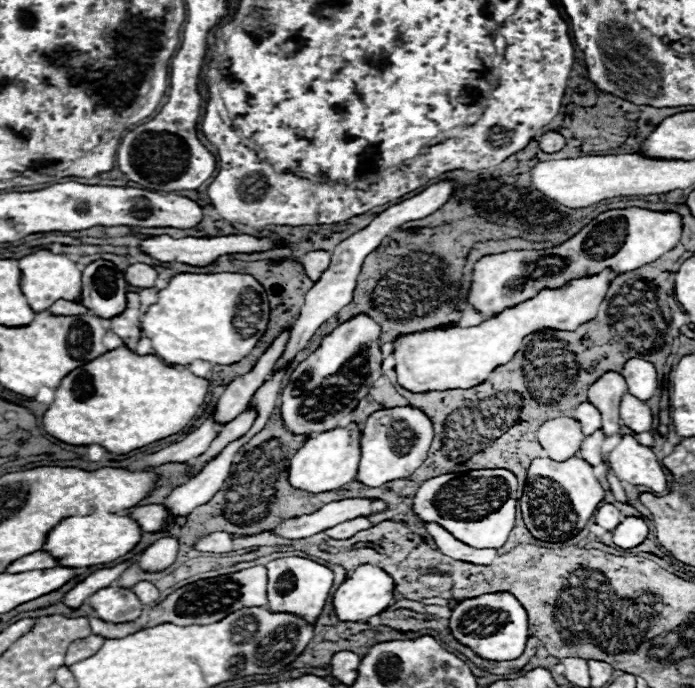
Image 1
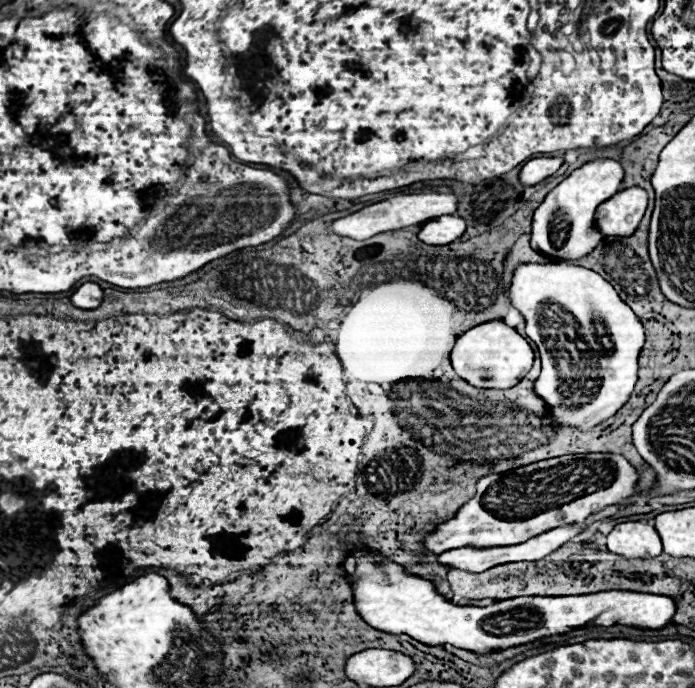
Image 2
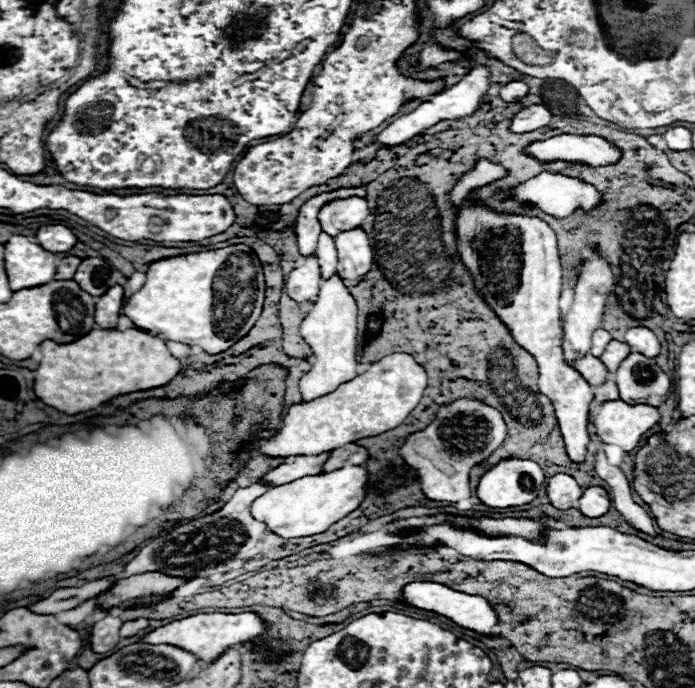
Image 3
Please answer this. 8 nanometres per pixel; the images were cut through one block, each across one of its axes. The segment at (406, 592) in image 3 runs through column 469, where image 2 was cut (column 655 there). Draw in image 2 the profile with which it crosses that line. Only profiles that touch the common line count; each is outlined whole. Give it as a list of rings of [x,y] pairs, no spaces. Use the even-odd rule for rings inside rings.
[[[358,544],[350,548],[346,558],[356,562],[354,572],[346,574],[346,578],[354,592],[356,610],[366,624],[380,628],[382,632],[408,632],[408,636],[424,644],[452,644],[476,654],[528,644],[542,636],[564,634],[592,620],[596,626],[628,624],[658,630],[664,628],[676,614],[672,598],[632,590],[604,590],[578,596],[520,596],[500,600],[492,606],[456,606],[444,596],[438,596],[430,580],[410,574],[404,566],[388,560],[368,546]]]

